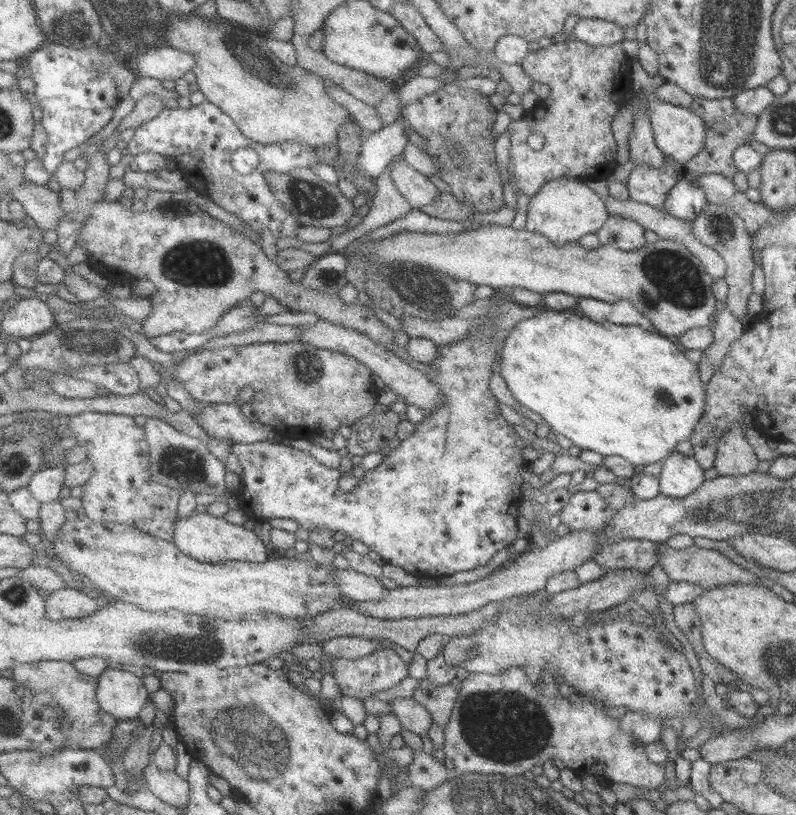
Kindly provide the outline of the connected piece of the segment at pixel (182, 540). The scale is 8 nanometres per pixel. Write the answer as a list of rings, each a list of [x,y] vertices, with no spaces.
[[[197,512],[189,518],[177,521],[174,544],[187,556],[207,564],[221,564],[229,560],[259,563],[267,561],[265,546],[252,530],[245,530],[245,526],[231,525],[225,518],[215,518],[213,514]]]

